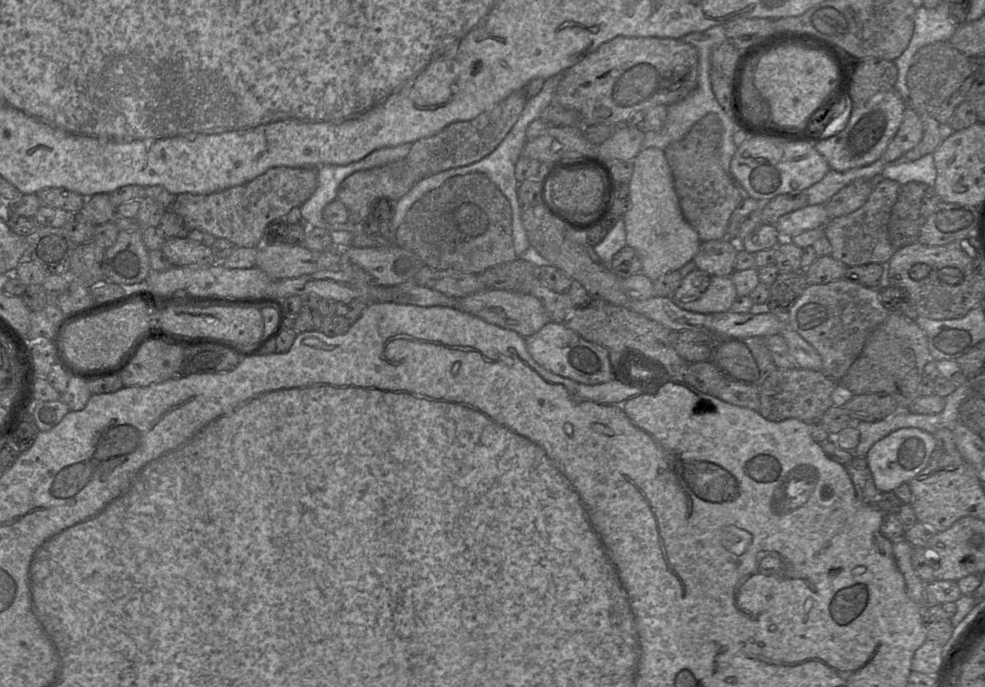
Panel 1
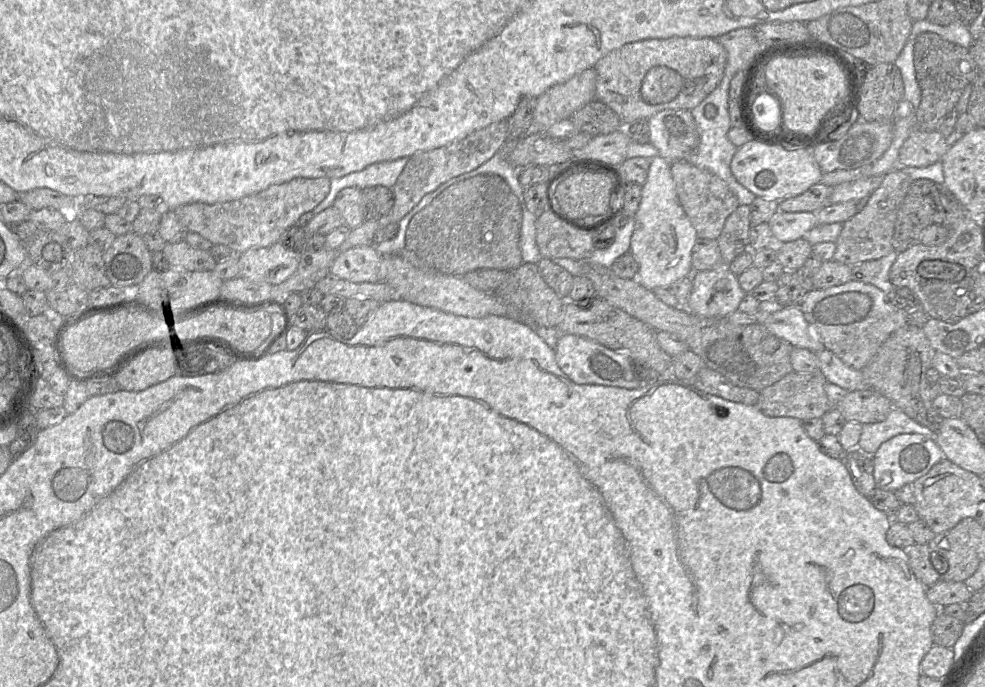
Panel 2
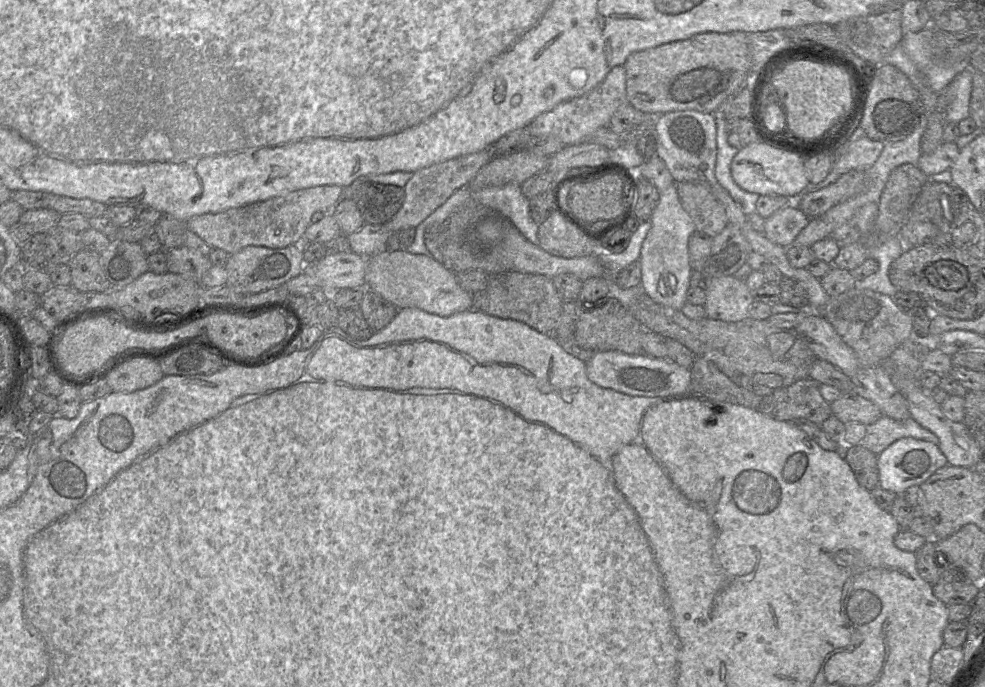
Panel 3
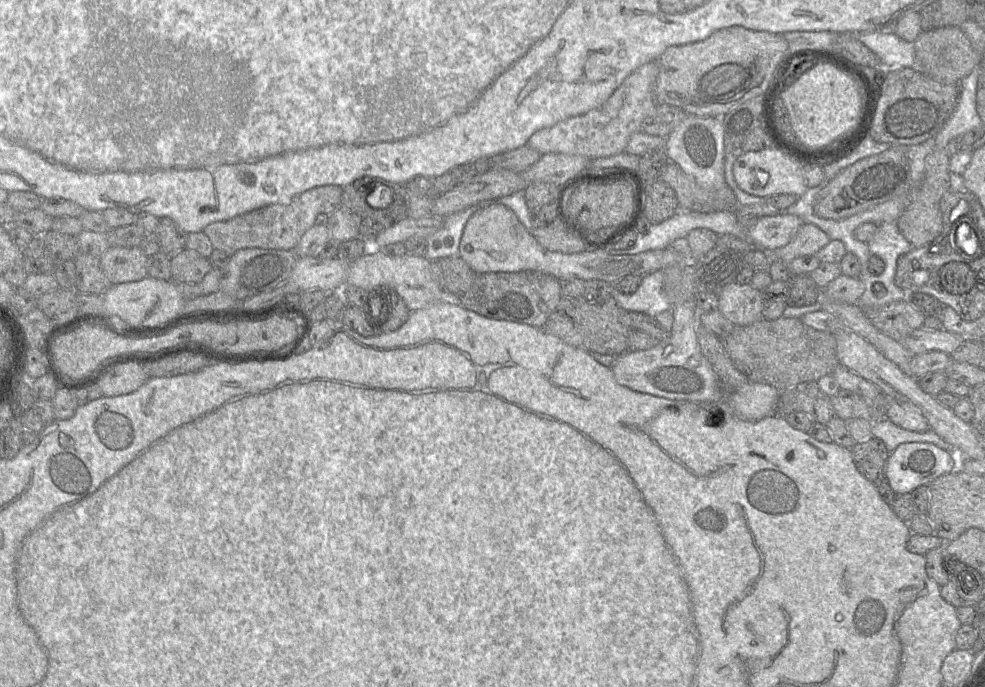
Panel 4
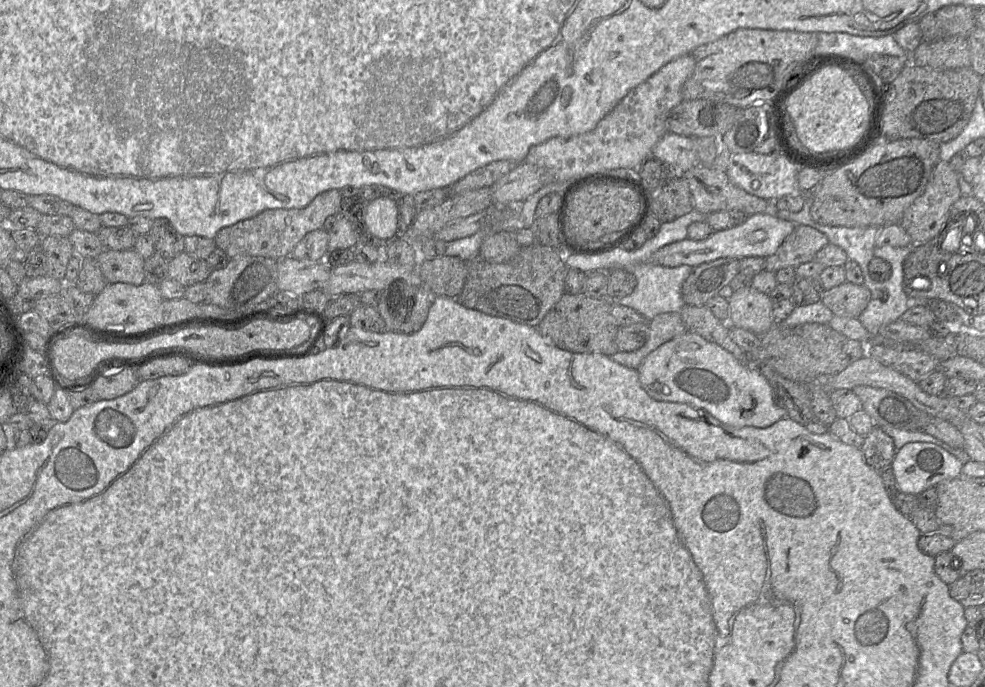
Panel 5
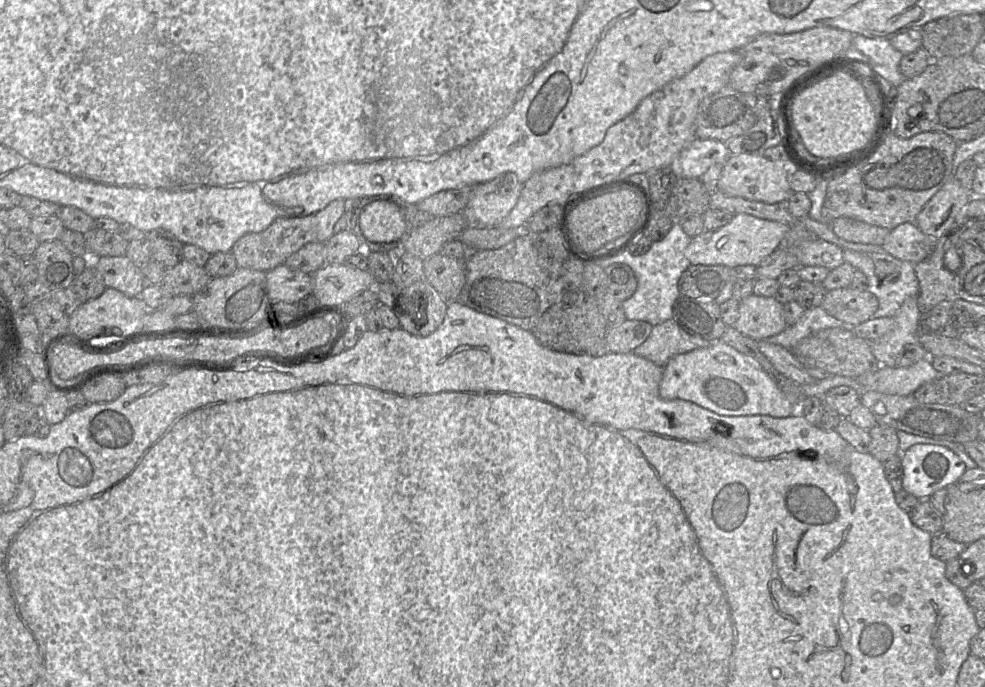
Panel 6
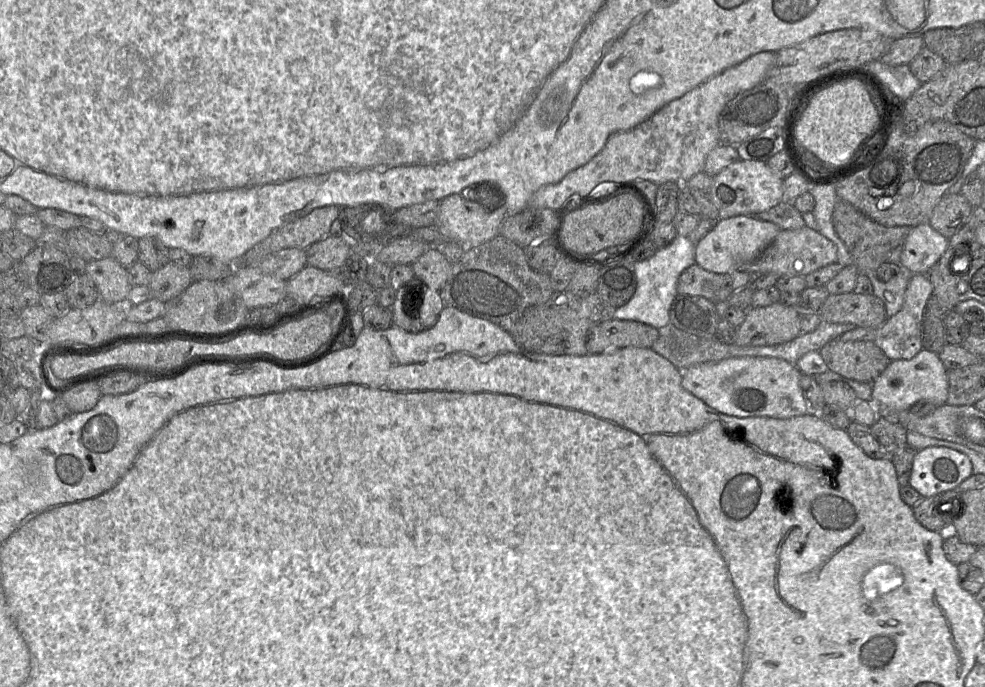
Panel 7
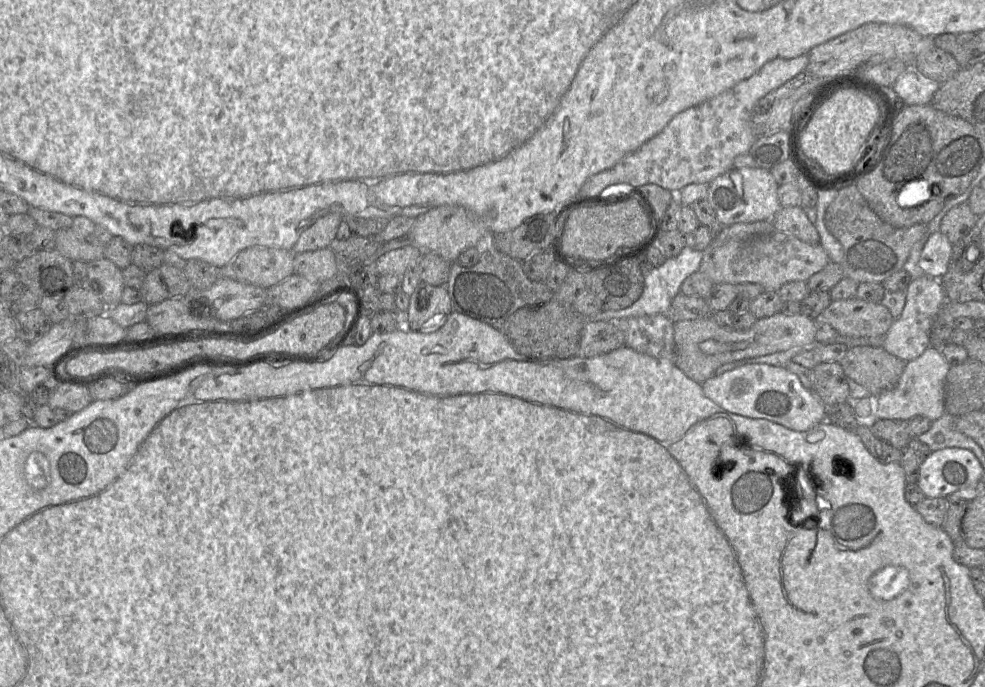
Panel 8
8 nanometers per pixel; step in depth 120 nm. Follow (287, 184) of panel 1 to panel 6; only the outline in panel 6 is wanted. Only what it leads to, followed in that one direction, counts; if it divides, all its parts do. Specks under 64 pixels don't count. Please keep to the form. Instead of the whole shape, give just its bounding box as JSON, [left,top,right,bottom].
[224,200,344,272]

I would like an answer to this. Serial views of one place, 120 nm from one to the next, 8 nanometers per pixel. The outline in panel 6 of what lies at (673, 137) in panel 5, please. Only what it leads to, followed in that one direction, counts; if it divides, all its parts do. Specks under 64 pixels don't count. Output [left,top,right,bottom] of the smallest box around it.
[669,141,730,179]

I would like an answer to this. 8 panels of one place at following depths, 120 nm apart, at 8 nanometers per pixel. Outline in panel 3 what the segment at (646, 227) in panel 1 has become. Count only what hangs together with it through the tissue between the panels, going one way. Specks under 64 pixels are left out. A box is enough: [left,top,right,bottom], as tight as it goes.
[640,185,695,311]

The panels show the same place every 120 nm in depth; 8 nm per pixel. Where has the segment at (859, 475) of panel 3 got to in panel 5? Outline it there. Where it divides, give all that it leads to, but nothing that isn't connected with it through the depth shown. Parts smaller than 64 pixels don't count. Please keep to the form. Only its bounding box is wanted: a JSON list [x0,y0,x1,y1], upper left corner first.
[860,427,896,473]

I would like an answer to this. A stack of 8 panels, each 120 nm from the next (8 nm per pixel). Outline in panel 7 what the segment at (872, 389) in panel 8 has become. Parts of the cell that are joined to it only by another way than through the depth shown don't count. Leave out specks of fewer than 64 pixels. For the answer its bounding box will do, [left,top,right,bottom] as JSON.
[819,339,890,384]

